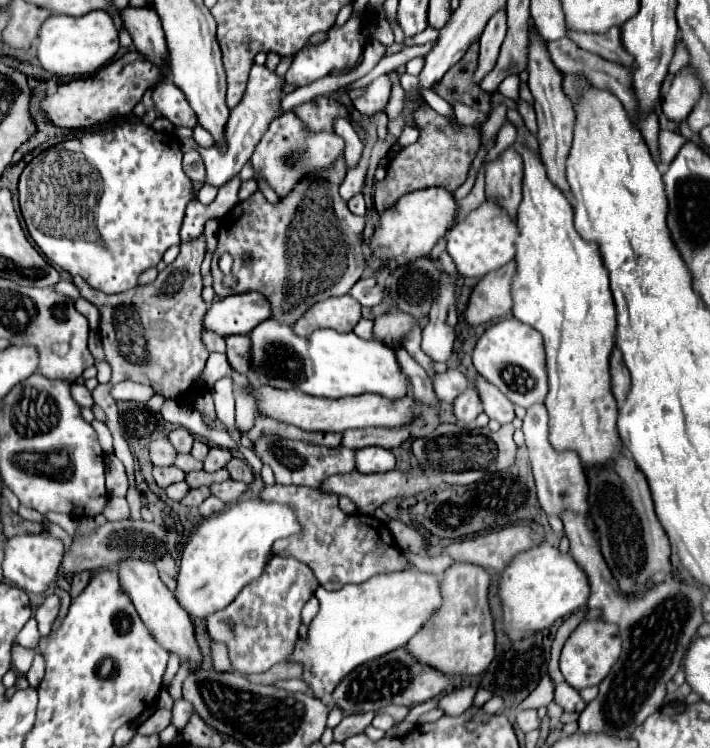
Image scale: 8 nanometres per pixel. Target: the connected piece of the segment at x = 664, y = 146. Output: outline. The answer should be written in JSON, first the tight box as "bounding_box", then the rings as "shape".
{"bounding_box":[657,130,685,164],"shape":[[[661,130],[659,132],[659,156],[657,156],[657,162],[659,164],[669,164],[677,156],[677,152],[681,150],[683,144],[685,144],[685,138],[681,134]]]}

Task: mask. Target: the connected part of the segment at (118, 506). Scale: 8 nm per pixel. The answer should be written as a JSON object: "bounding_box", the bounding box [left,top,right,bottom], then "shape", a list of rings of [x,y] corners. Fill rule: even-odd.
{"bounding_box":[105,498,129,520],"shape":[[[111,498],[111,502],[107,506],[113,508],[111,512],[105,512],[105,516],[109,520],[121,520],[121,518],[127,518],[129,516],[129,506],[127,506],[127,500],[125,498]]]}

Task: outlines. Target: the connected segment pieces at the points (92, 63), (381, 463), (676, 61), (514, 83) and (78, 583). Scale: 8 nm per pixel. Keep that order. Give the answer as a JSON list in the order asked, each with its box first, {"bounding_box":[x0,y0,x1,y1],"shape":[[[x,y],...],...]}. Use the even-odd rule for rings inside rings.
[{"bounding_box":[37,10,119,76],"shape":[[[95,10],[85,16],[49,16],[37,34],[37,60],[39,64],[59,76],[93,74],[107,64],[119,50],[119,36],[113,18],[105,10]]]},{"bounding_box":[355,446,395,474],"shape":[[[381,446],[361,448],[355,452],[355,456],[357,456],[357,470],[363,474],[389,472],[395,468],[395,456],[391,454],[391,450]]]},{"bounding_box":[669,42,689,74],"shape":[[[679,42],[679,44],[677,44],[677,50],[675,50],[675,56],[673,56],[673,60],[671,60],[669,72],[671,72],[671,74],[677,74],[677,72],[681,72],[681,70],[687,68],[687,66],[689,66],[689,54],[687,54],[687,50],[683,48],[683,44]]]},{"bounding_box":[499,74,519,100],"shape":[[[509,74],[501,84],[499,84],[499,92],[511,100],[519,98],[519,76],[517,74]]]},{"bounding_box":[71,572,91,596],"shape":[[[79,572],[73,576],[73,588],[71,588],[71,596],[77,596],[85,586],[87,586],[87,580],[91,578],[91,572]]]}]

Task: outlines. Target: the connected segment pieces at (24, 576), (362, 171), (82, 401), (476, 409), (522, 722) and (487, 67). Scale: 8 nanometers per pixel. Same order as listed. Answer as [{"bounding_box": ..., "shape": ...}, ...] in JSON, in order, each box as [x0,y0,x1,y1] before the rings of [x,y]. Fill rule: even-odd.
[{"bounding_box":[3,536,63,594],"shape":[[[53,536],[5,538],[3,574],[9,582],[13,582],[17,588],[21,588],[25,592],[31,592],[31,594],[47,592],[57,578],[57,570],[59,570],[61,560],[63,560],[63,544],[61,544],[61,540],[57,540]]]},{"bounding_box":[339,154,369,200],"shape":[[[363,154],[359,166],[355,170],[347,170],[345,180],[339,186],[339,194],[343,200],[349,200],[351,196],[361,192],[361,186],[365,182],[365,174],[367,174],[367,162],[369,162],[369,154]]]},{"bounding_box":[71,384,93,408],"shape":[[[71,384],[71,396],[73,396],[73,400],[75,400],[79,406],[87,406],[87,408],[93,406],[91,392],[89,392],[85,386],[81,386],[81,384]]]},{"bounding_box":[453,386,483,422],"shape":[[[469,386],[461,396],[455,398],[453,414],[459,422],[473,422],[479,416],[479,412],[483,412],[483,406],[479,402],[477,390]]]},{"bounding_box":[515,710,539,732],"shape":[[[521,710],[521,712],[517,712],[515,724],[517,724],[517,728],[519,728],[521,732],[531,732],[531,730],[539,728],[537,712],[535,712],[535,710]]]},{"bounding_box":[473,12,507,84],"shape":[[[497,12],[485,26],[483,34],[481,34],[481,50],[479,50],[479,64],[473,76],[475,84],[481,84],[483,76],[487,76],[491,72],[491,68],[495,68],[495,60],[499,56],[499,48],[505,40],[505,32],[507,32],[507,24],[505,24],[505,12]]]}]

